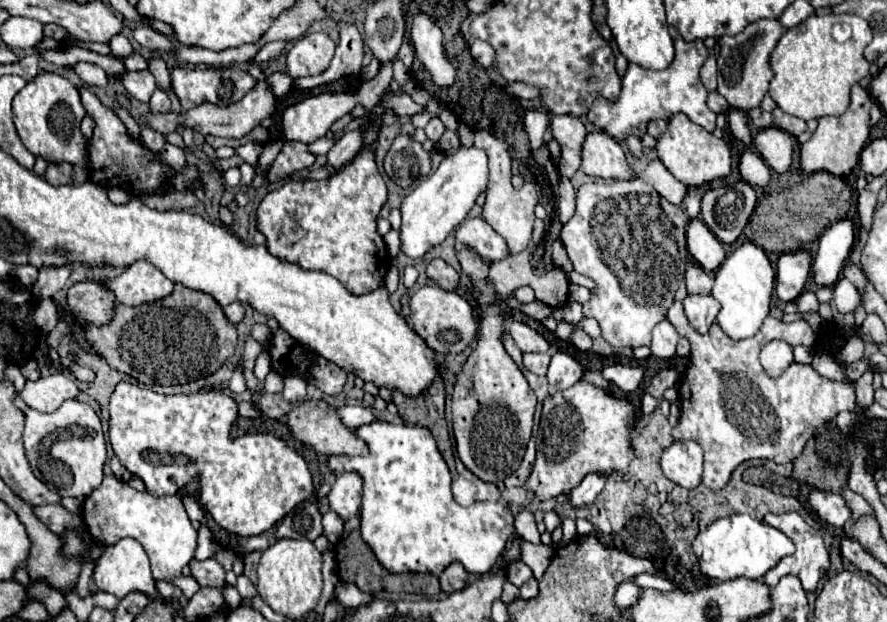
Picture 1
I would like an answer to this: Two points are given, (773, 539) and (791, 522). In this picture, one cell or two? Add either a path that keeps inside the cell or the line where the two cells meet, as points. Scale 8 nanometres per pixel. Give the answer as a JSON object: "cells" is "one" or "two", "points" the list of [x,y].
{"cells":"two","points":[[762,521],[784,532],[795,545],[795,553],[781,558],[781,561],[765,574],[763,580]]}

